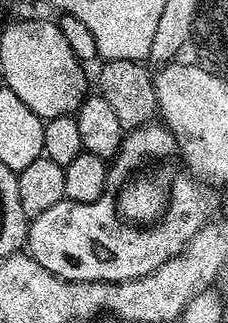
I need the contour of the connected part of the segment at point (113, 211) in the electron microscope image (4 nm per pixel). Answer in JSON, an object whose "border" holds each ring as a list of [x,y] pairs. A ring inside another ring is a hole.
{"border":[[[178,191],[175,195],[173,192],[172,201],[167,202],[161,218],[145,229],[131,225],[119,214],[118,196],[113,199],[100,197],[91,203],[64,198],[40,213],[40,217],[29,220],[26,247],[29,255],[58,279],[67,279],[73,283],[123,283],[142,278],[159,269],[170,258],[184,251],[197,231],[210,222],[210,199],[202,191]]]}

